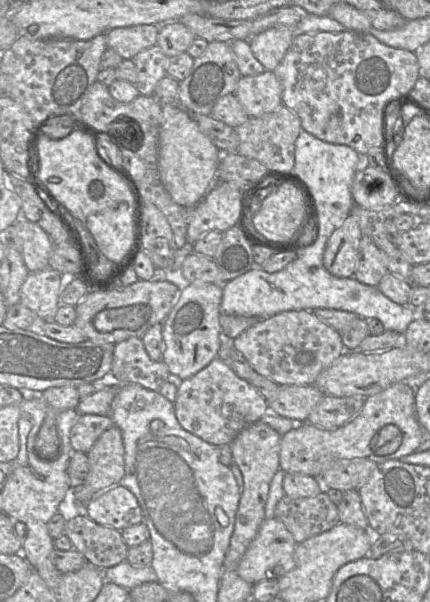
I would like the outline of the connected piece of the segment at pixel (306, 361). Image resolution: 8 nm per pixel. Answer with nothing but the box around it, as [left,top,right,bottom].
[233,311,344,385]

